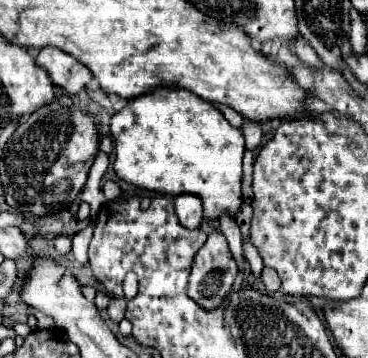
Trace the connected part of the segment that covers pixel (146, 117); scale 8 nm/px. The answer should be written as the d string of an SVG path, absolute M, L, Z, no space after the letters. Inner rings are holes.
M158 88L148 96L130 100L120 112L112 116L110 128L116 152L114 170L118 178L150 192L170 196L194 194L202 200L206 220L218 220L222 214L236 218L242 206L242 156L246 150L244 136L238 128L228 124L228 120L214 108L214 104L180 88Z

